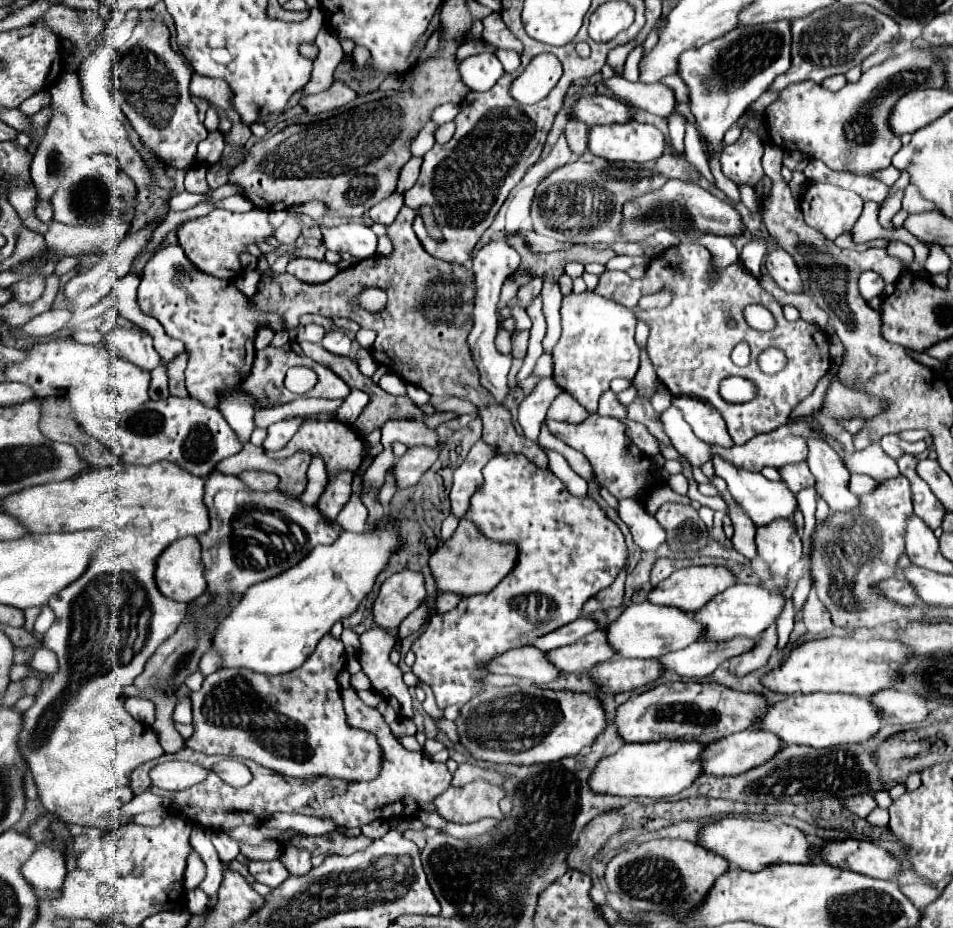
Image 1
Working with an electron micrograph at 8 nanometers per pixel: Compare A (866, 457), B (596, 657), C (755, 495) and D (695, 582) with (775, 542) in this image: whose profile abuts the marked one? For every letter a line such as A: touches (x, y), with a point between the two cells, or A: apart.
A: apart
B: apart
C: touches (773, 519)
D: apart

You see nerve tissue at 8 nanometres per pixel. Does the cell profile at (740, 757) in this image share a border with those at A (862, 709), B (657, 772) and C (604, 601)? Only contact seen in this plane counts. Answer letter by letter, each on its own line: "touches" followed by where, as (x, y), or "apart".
A: touches (774, 734)
B: touches (701, 758)
C: apart

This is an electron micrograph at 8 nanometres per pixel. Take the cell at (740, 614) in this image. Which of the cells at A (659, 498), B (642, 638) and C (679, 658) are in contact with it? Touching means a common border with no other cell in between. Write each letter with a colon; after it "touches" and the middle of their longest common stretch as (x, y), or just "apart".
A: apart
B: touches (701, 623)
C: touches (730, 638)

